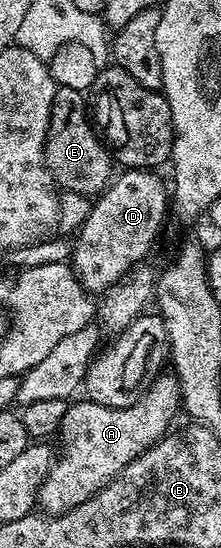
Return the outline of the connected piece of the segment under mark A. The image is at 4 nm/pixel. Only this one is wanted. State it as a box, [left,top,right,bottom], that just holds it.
[38,376,182,516]

